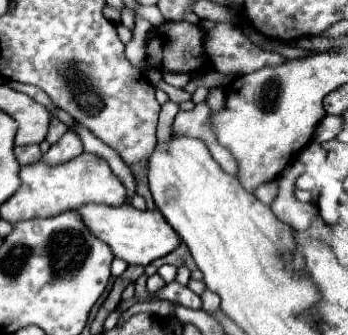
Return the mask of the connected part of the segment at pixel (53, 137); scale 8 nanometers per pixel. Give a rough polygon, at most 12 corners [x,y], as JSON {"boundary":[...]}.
{"boundary":[[51,118],[47,138],[55,144],[69,128],[61,120]]}

